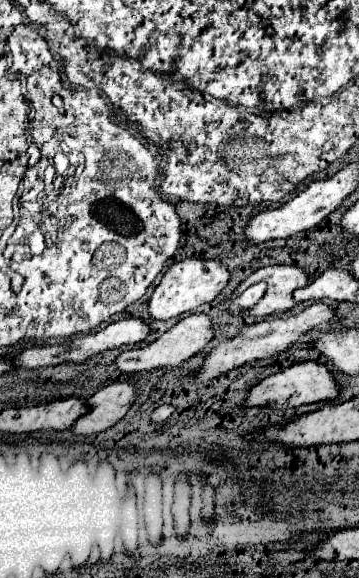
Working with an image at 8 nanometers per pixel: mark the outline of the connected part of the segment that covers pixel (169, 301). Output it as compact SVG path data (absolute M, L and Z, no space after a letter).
M183 259L179 263L173 263L165 271L165 275L161 277L159 285L155 287L149 299L149 317L161 321L179 317L181 313L189 313L201 307L203 303L213 301L223 291L227 281L229 281L229 271L213 259Z

